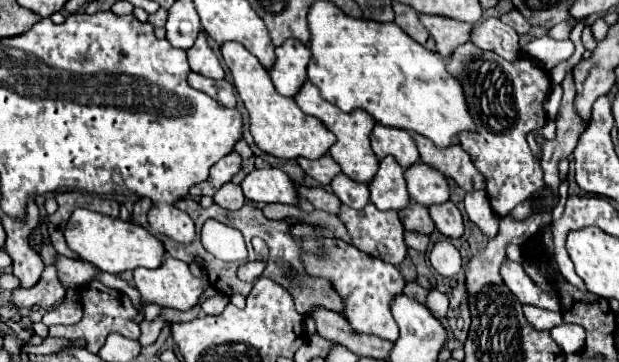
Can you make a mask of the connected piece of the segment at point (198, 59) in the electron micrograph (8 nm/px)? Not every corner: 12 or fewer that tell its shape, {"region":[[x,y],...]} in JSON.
{"region":[[205,36],[187,50],[189,66],[207,78],[221,80],[225,70]]}

